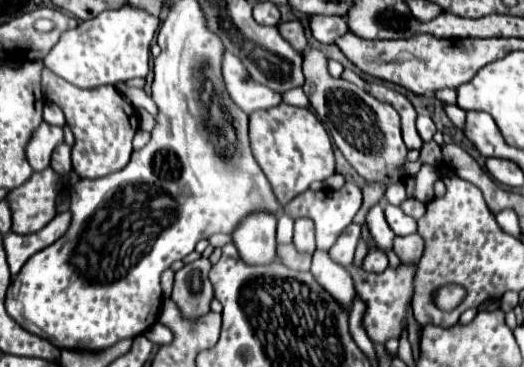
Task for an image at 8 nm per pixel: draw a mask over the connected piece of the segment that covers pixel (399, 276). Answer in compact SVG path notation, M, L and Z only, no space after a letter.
M399 264L397 268L387 268L381 274L371 274L361 268L351 266L351 276L355 282L357 296L367 304L367 312L363 316L363 328L373 344L385 344L391 338L401 338L405 326L407 326L407 312L413 300L413 278L417 272L415 264Z

